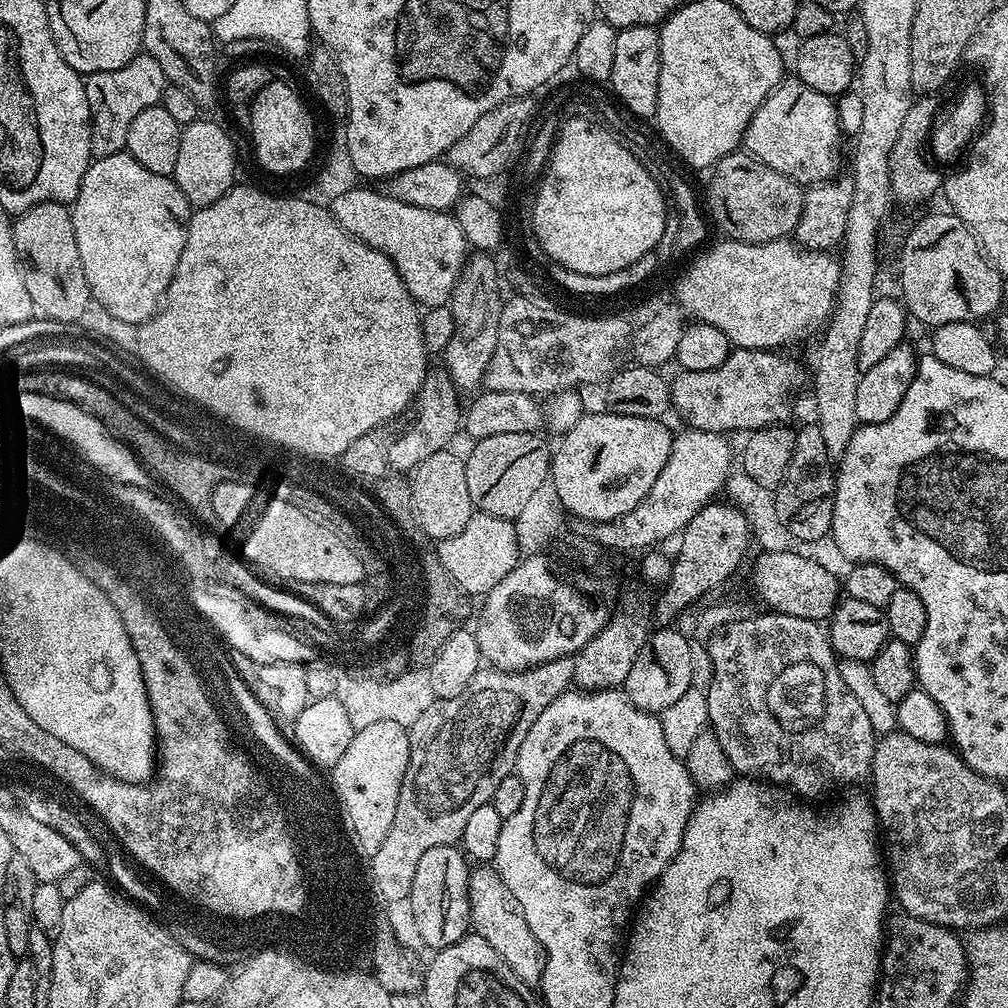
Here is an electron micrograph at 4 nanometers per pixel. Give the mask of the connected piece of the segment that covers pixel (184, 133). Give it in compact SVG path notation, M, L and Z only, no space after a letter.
M207 118L183 125L178 142L178 162L174 165L172 179L182 190L182 194L186 194L193 209L205 208L218 202L218 198L231 190L238 180L236 144L232 141L231 134L222 125Z

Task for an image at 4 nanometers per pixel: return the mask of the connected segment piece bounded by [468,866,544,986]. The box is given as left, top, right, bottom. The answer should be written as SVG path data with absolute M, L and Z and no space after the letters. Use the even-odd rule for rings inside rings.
M476 866L468 877L468 901L472 903L471 927L475 935L486 938L494 950L498 950L498 958L522 978L530 986L539 985L540 975L544 972L544 947L534 938L530 926L526 926L526 918L516 907L515 900L506 890L506 884L492 866Z

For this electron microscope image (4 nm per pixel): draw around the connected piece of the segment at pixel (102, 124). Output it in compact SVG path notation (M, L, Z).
M147 54L136 56L118 70L89 72L84 76L86 102L92 115L90 146L93 157L99 158L125 151L130 122L134 122L134 118L142 114L142 110L150 110L150 106L160 103L164 97L165 83L162 67L154 57Z

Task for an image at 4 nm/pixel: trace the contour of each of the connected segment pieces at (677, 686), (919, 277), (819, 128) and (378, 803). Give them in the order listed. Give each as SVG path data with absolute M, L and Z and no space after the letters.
M660 626L655 631L649 635L647 644L642 646L638 658L634 658L634 666L630 666L630 674L626 674L622 691L638 710L660 714L682 698L688 688L693 687L694 680L689 637L672 626Z
M943 211L922 217L900 252L902 303L913 321L921 320L932 330L946 322L980 322L983 316L999 313L1006 284L1000 271L988 263L975 234L951 211Z
M785 78L762 102L762 106L758 106L754 118L750 118L744 131L742 148L758 162L770 166L770 170L786 174L786 178L796 181L801 186L815 186L831 181L837 175L836 167L840 164L840 140L842 141L842 133L836 100L826 94L818 94L818 90L810 90L810 86L806 86L800 80Z
M380 721L365 728L357 728L356 737L342 758L330 770L330 788L334 797L342 802L344 826L352 831L352 840L360 852L372 852L372 848L382 846L390 825L394 822L394 810L398 810L398 794L402 790L402 778L410 758L410 738L408 730L398 722Z

